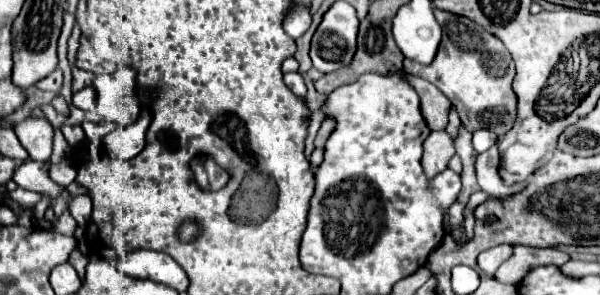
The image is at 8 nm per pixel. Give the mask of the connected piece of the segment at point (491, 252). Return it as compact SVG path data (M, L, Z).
M501 244L483 251L477 258L477 263L480 267L480 271L484 271L486 275L490 275L490 277L493 277L495 275L496 269L499 268L500 264L506 263L510 256L514 257L514 249L516 249L516 247L524 247L524 249L534 249L523 245L516 245L513 246L512 254L512 246Z

